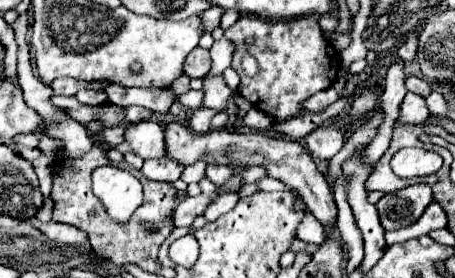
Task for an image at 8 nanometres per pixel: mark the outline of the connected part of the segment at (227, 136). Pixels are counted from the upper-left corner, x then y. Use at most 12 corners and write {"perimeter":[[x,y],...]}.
{"perimeter":[[164,125],[166,157],[180,165],[262,165],[296,189],[322,227],[338,209],[298,141],[262,133],[192,133]]}

